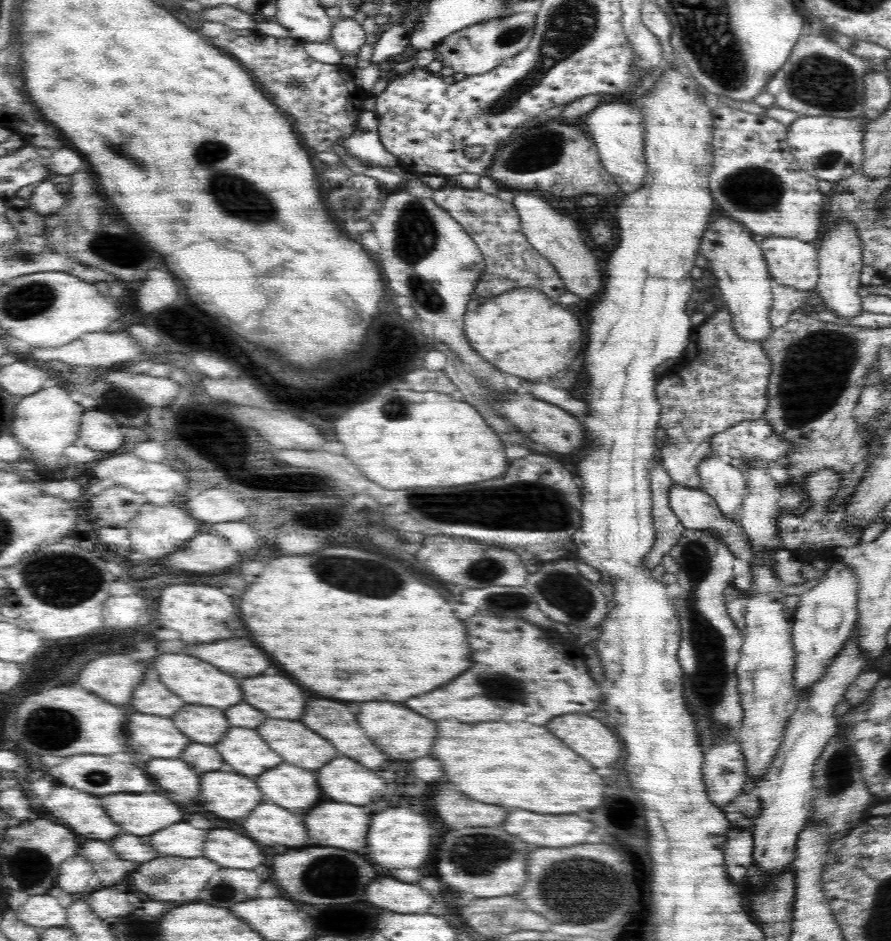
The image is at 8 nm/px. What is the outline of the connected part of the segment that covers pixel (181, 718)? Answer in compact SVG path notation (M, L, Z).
M186 704L182 710L178 710L178 714L172 716L172 719L180 732L190 736L190 740L202 744L220 742L230 728L224 712L208 706Z

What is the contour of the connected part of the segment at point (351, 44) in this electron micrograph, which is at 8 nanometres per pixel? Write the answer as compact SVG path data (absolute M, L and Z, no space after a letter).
M341 16L334 19L331 39L329 40L342 56L356 54L366 44L366 32L362 25L353 18L343 19Z

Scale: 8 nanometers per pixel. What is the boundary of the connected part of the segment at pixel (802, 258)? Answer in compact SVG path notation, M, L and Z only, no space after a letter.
M774 235L759 243L770 278L792 288L812 291L819 281L816 243Z

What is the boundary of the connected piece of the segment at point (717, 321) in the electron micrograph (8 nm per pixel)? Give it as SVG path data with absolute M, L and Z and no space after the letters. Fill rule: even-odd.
M726 305L720 312L716 311L695 328L684 354L675 365L671 366L656 386L656 397L660 401L660 411L662 411L658 426L666 430L666 436L671 442L658 450L658 456L672 477L672 485L700 488L702 481L698 474L698 464L714 453L711 448L711 439L715 436L714 434L728 430L738 422L763 418L769 404L767 386L770 370L772 365L762 344L738 338L732 324L732 315Z

